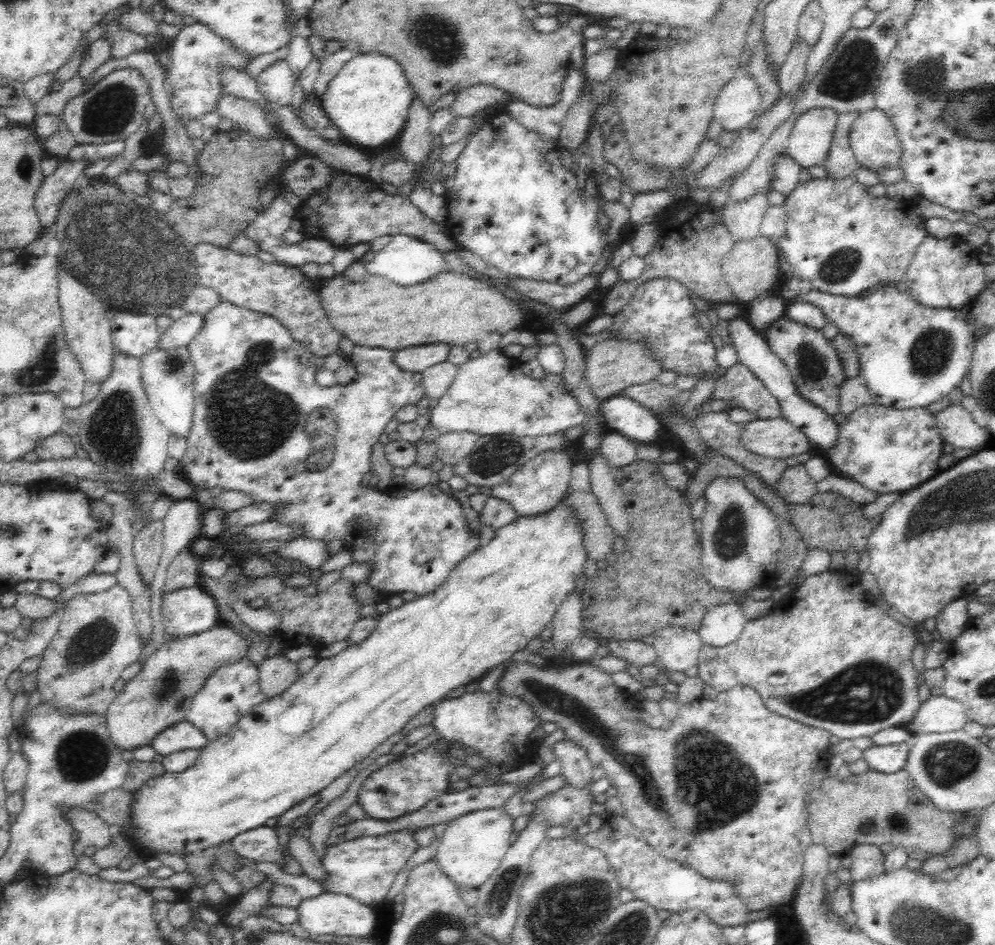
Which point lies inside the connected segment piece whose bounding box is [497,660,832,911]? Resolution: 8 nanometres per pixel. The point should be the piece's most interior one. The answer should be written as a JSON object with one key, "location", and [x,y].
{"location":[749,771]}

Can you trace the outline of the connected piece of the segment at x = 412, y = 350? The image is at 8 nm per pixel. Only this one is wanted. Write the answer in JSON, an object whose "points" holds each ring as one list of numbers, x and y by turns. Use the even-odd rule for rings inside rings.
{"points":[[442,343,432,345,410,346,394,351,393,363,400,369,421,373,429,366,446,361,451,346]]}

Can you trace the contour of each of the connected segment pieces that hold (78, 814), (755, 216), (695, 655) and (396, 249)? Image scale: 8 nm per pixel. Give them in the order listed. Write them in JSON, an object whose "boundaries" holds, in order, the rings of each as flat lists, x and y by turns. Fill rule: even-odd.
{"boundaries":[[[69,809,63,812,69,819,73,831,77,832,73,844,73,851,76,856,82,855,88,846,94,846,100,850,112,842,109,825,103,822,98,814,84,809]],[[771,189,757,192,740,202,728,203,721,208,722,224,736,240,751,239,759,235,761,220,770,208,768,194]],[[668,626,655,633,654,650,668,671,684,672,697,664,703,645,698,631]],[[407,234,392,235,388,244,375,254,372,262,363,263,368,275,379,275,392,282,398,282,402,286,430,280,434,274,444,270,445,264,442,252,434,245]]]}

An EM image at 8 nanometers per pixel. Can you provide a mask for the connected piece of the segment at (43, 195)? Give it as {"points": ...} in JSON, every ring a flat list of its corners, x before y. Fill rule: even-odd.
{"points":[[90,159,62,160,58,168,43,178,39,189,34,193,33,205,42,227,54,225,58,212,66,196,74,189,75,182,82,177,82,170]]}

